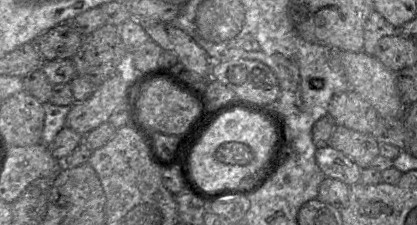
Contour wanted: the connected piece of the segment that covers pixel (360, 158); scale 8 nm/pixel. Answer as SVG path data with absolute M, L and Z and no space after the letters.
M335 126L329 146L343 153L363 169L370 167L371 162L379 155L380 144L371 134Z

